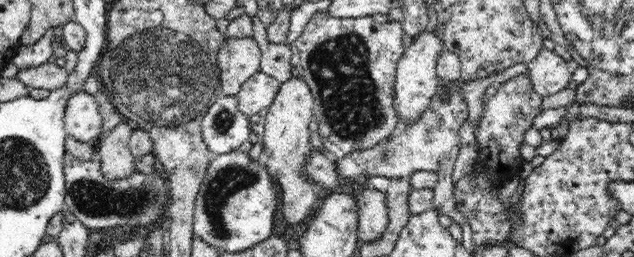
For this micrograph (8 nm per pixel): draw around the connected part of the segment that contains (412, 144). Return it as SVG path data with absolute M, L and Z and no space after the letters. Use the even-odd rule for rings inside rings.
M438 87L437 95L433 97L429 109L421 115L421 119L413 125L402 127L401 133L393 134L387 141L378 146L367 149L355 149L346 156L339 158L336 164L337 175L347 181L350 177L361 175L361 173L371 173L371 175L383 175L385 177L406 178L417 170L431 170L438 174L438 182L434 187L432 197L433 209L439 215L447 215L461 228L468 219L463 211L458 208L458 203L454 198L453 165L459 153L461 141L459 137L459 126L467 117L467 104L461 99L456 91L449 91L446 88ZM442 93L451 95L449 103L443 103L439 99Z

